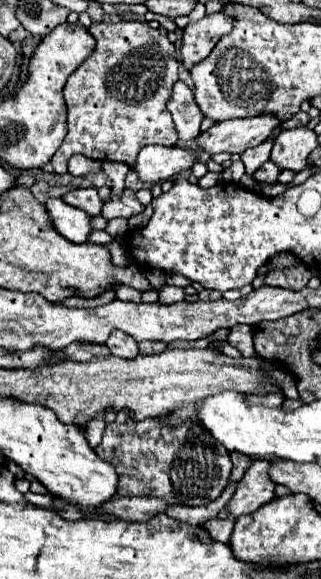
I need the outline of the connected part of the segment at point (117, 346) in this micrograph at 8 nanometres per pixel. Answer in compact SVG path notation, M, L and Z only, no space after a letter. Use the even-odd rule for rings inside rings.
M119 330L111 332L111 336L105 342L105 346L111 350L113 356L119 356L119 358L135 358L139 354L137 342L129 334L119 332Z

